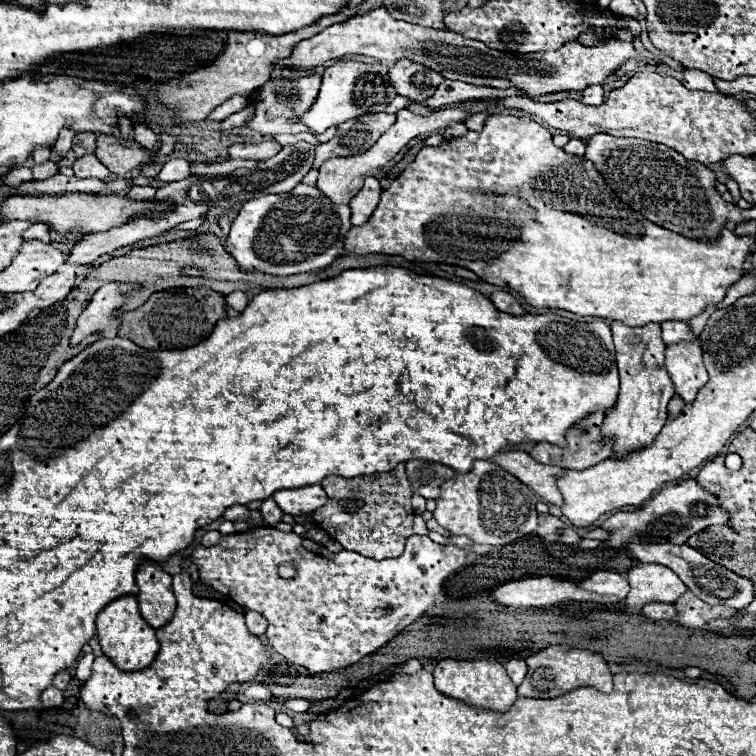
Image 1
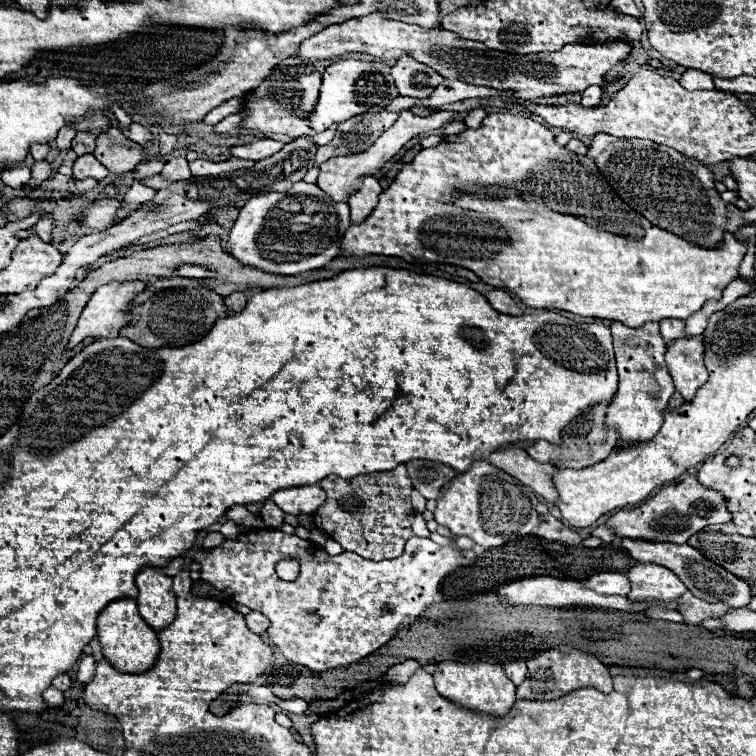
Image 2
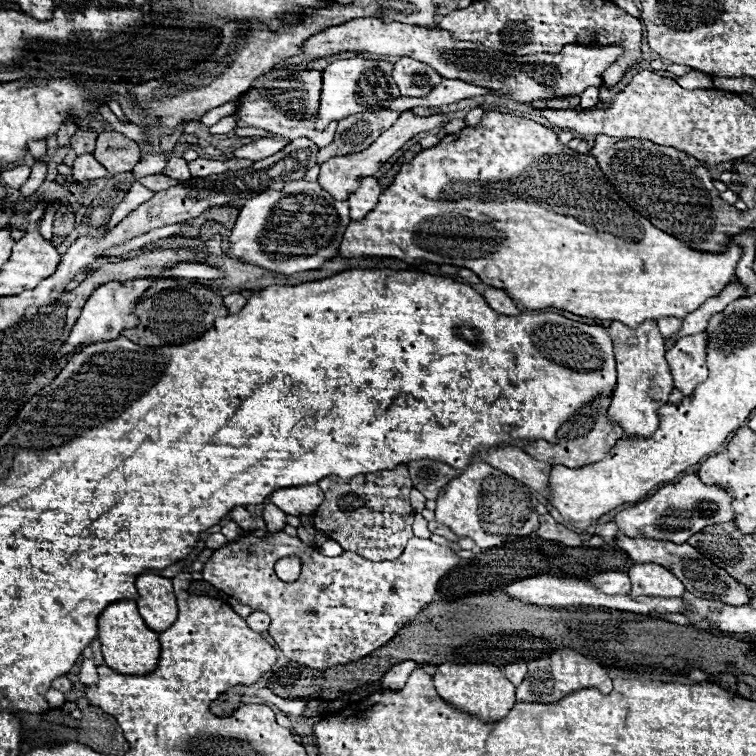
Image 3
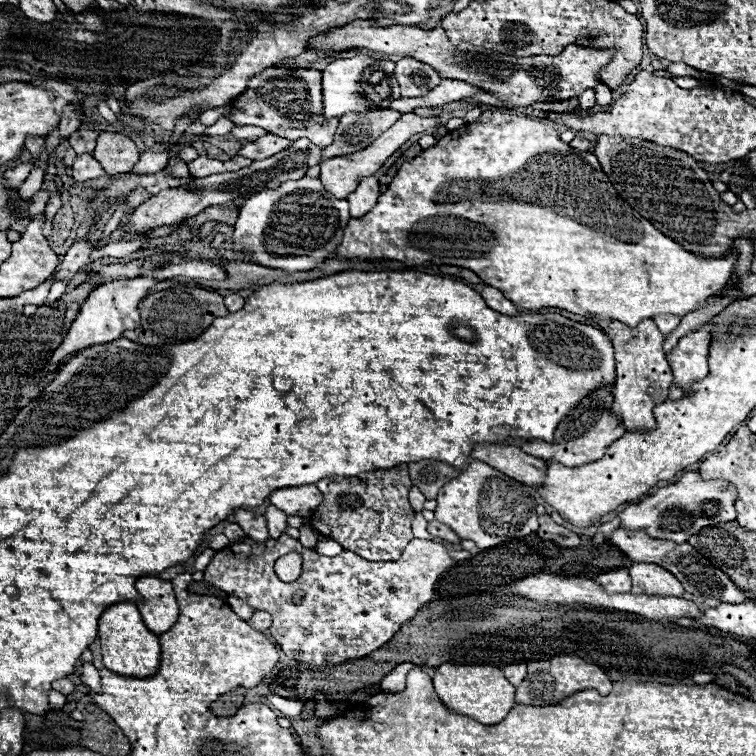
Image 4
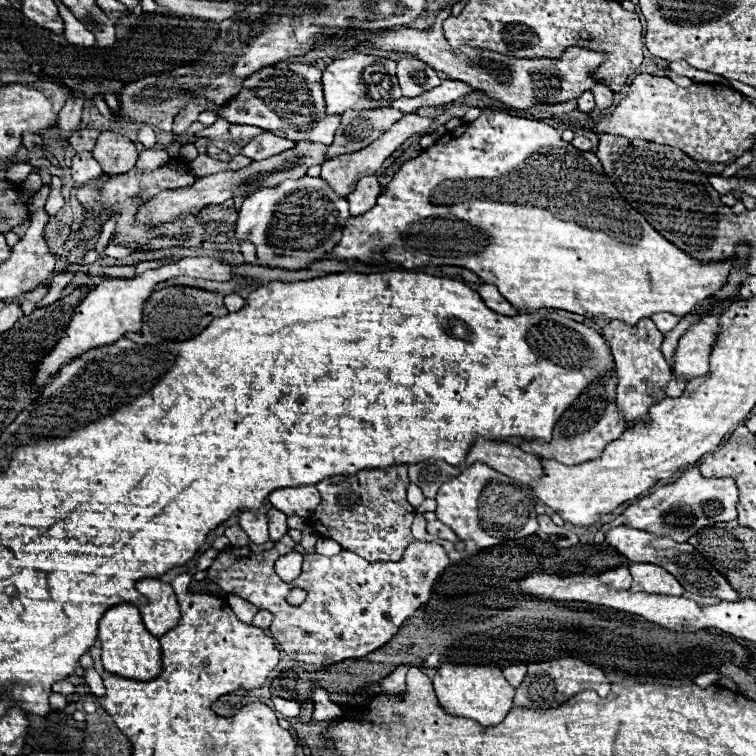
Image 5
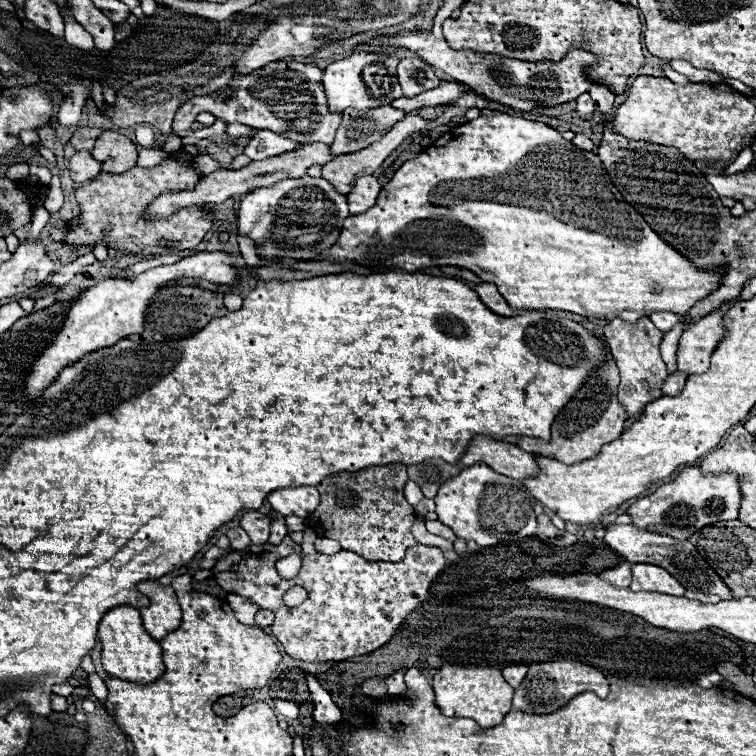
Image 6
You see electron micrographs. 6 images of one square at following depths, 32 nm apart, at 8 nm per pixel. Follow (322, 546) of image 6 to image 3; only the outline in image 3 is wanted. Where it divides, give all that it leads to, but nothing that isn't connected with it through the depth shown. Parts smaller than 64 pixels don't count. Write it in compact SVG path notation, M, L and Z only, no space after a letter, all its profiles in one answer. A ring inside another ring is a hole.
M330 539L326 540L322 545L319 545L318 549L323 555L330 557L340 555L344 551L336 541Z

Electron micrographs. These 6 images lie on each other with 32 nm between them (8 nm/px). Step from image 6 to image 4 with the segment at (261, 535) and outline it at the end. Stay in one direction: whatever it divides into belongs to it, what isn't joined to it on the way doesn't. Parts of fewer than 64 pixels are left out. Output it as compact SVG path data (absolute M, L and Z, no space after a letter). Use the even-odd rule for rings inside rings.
M236 510L234 514L236 514L236 522L248 534L248 538L252 538L254 542L266 542L268 540L268 528L266 528L264 516L252 514L248 510Z

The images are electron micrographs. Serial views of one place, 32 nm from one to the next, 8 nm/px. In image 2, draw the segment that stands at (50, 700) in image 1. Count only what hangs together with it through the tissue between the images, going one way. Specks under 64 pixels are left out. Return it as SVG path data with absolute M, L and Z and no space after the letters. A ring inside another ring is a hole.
M48 688L44 692L44 700L48 702L50 708L58 708L58 706L64 704L64 694L60 690L56 690L56 688Z

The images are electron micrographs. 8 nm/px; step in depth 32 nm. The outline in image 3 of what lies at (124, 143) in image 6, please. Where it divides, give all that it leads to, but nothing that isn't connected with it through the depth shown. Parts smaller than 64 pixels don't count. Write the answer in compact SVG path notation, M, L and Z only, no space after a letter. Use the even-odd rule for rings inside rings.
M102 132L96 142L94 158L110 172L122 174L130 172L140 162L140 148L134 140L126 138L120 132Z

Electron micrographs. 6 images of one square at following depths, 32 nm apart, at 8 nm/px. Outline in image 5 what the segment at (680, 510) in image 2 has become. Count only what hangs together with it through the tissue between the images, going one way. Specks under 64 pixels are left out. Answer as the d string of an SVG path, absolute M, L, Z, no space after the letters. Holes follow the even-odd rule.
M688 468L680 474L680 478L674 484L666 484L658 488L654 494L628 506L624 516L628 518L626 522L628 526L658 536L670 536L676 542L686 542L692 534L696 534L704 526L736 520L738 518L736 506L738 506L738 486L734 478L704 478L698 468Z

